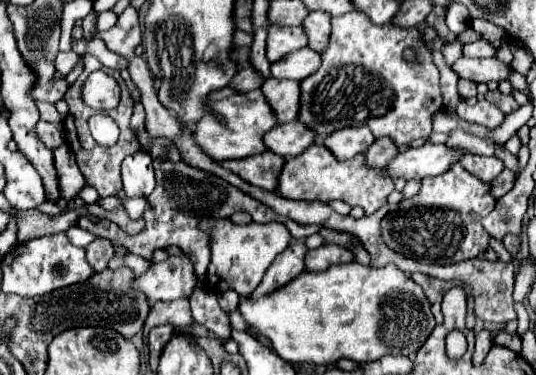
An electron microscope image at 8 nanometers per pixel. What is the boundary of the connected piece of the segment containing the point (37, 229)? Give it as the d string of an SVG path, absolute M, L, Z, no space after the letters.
M85 208L72 210L72 212L66 212L66 214L54 216L54 218L48 216L48 214L42 214L38 210L16 212L16 216L18 216L18 242L28 242L30 238L40 238L40 236L64 232L66 228L76 224L78 215L88 215L94 223L99 220Z

